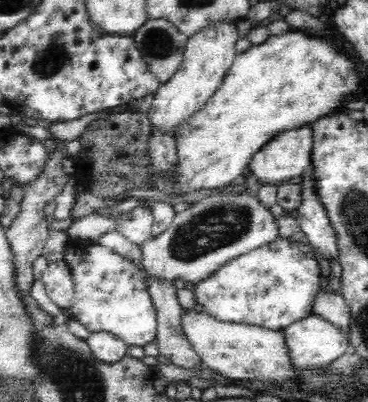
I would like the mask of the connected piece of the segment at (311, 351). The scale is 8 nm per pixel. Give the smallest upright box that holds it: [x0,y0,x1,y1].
[281,315,351,370]

